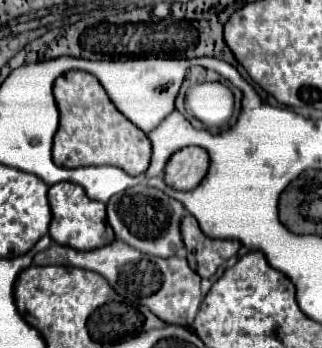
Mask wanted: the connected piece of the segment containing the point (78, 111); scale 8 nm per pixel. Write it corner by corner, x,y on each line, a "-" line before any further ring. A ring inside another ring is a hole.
70,70
58,76
54,80
54,98
60,110
60,126
54,134
52,146
56,166
78,168
110,164
122,168
130,176
138,176
148,170
152,156
148,136
118,112
96,76
82,70

